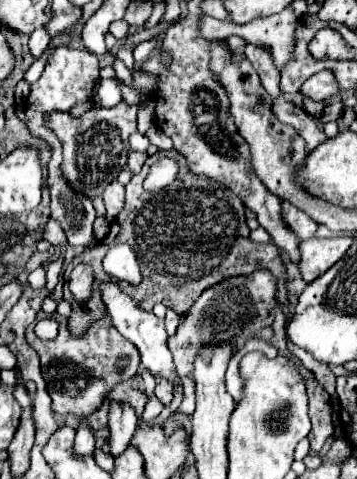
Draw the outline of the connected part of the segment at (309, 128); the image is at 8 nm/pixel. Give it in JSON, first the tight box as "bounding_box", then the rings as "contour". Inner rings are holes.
{"bounding_box":[272,95,326,151],"contour":[[[282,95],[272,97],[272,113],[276,119],[280,119],[286,125],[292,125],[308,143],[308,149],[312,151],[316,145],[320,145],[326,135],[322,129],[318,129],[316,121],[302,109],[292,103],[288,103]]]}

